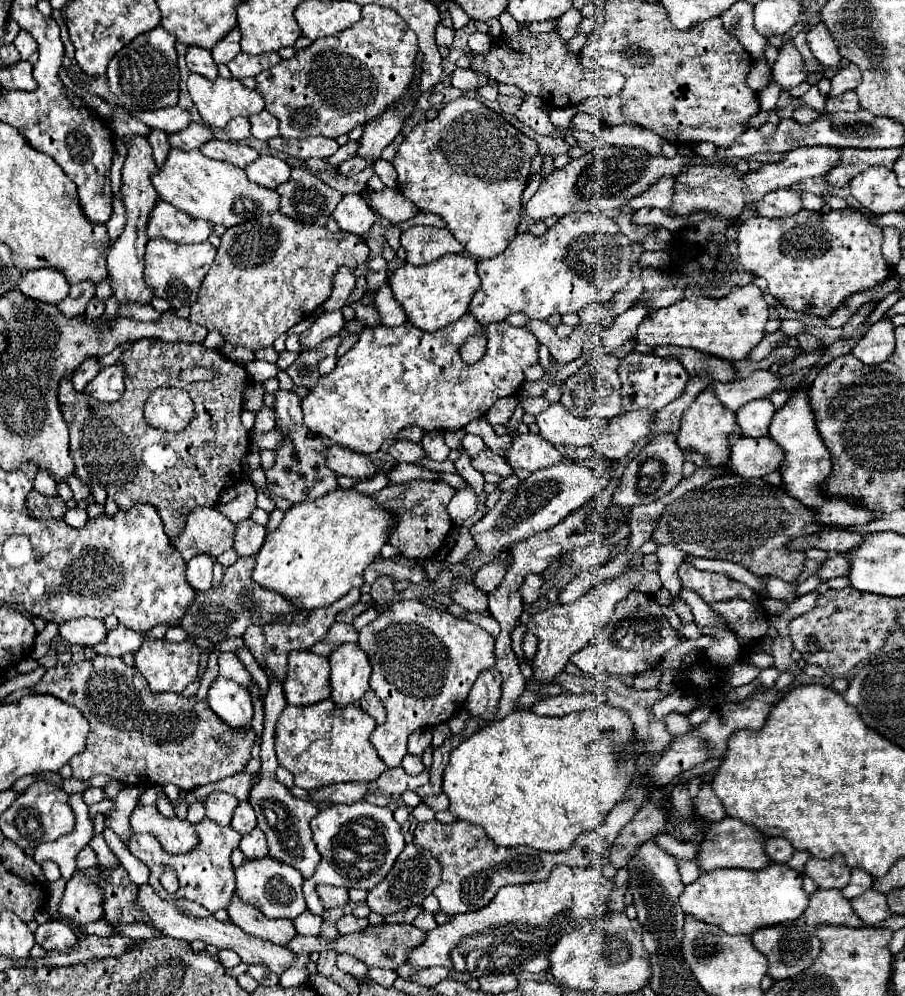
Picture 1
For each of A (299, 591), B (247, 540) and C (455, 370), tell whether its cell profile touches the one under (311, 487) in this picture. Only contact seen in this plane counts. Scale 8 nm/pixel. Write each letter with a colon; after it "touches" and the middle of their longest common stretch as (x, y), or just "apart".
A: touches (315, 498)
B: apart
C: touches (309, 428)

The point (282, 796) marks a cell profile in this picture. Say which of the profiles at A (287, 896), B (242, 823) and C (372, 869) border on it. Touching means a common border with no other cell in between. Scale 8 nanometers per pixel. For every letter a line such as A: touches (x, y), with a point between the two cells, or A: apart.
A: touches (287, 864)
B: touches (253, 811)
C: touches (313, 841)

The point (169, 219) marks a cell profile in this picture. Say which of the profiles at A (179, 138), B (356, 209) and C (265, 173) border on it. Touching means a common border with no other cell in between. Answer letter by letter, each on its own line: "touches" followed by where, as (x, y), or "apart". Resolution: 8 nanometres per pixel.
A: apart
B: apart
C: apart

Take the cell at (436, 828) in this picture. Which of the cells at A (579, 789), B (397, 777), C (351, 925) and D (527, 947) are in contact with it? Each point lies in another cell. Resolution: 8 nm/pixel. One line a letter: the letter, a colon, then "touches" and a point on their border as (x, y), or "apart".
A: touches (525, 844)
B: apart
C: apart
D: touches (519, 884)

